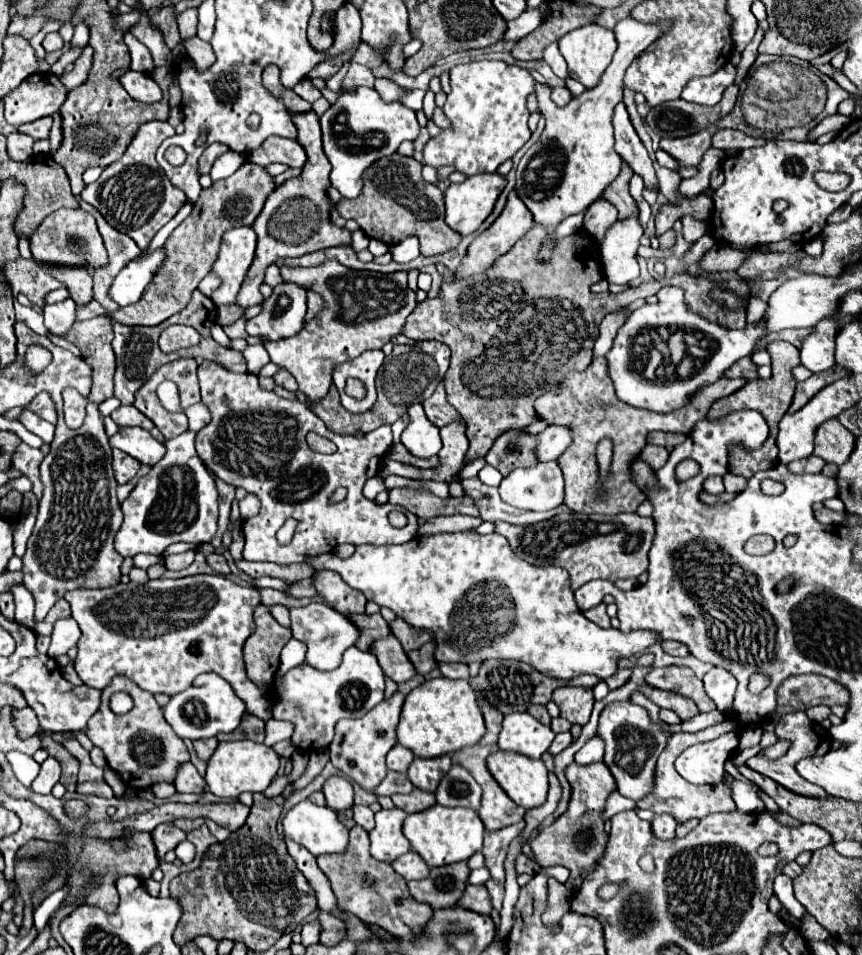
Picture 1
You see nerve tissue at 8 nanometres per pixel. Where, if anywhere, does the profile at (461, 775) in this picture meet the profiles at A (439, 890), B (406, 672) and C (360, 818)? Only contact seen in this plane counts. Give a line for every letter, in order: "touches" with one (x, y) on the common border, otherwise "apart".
A: apart
B: apart
C: apart

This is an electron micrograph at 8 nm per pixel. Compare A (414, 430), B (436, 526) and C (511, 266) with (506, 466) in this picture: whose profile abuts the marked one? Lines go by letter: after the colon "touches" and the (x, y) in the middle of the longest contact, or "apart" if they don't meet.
A: apart
B: apart
C: touches (499, 436)

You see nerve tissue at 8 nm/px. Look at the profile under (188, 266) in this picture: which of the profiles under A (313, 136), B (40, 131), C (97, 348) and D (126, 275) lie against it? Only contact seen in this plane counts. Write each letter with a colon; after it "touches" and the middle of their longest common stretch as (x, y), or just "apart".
A: touches (263, 206)
B: apart
C: touches (97, 316)
D: touches (151, 281)

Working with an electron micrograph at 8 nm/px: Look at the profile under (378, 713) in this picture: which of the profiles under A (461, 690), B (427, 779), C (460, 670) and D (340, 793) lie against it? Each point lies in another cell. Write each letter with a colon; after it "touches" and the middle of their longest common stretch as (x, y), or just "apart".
A: touches (399, 719)
B: apart
C: apart
D: touches (347, 778)

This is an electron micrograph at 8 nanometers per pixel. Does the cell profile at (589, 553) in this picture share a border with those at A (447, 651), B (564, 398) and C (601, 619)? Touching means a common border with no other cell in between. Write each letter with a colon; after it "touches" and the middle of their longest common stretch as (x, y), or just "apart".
A: touches (533, 564)
B: touches (601, 513)
C: apart

